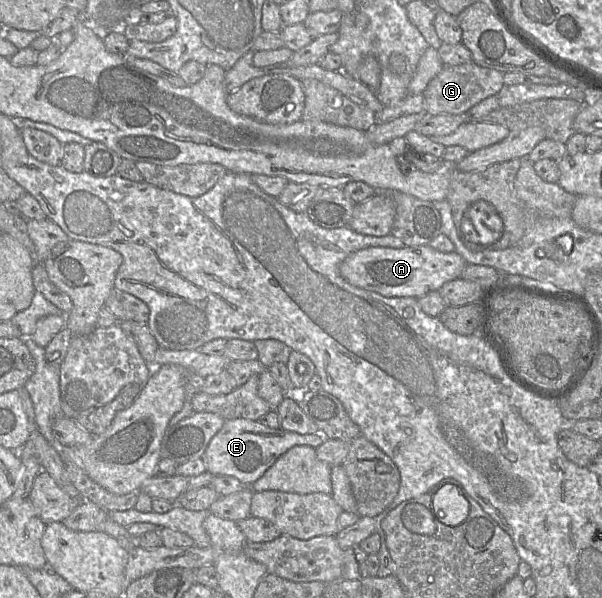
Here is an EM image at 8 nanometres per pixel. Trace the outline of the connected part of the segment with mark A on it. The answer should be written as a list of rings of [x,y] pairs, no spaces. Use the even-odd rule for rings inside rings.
[[[428,244],[405,246],[400,249],[391,247],[368,247],[349,255],[339,266],[341,276],[351,285],[376,292],[386,297],[420,298],[431,291],[436,291],[445,283],[460,278],[467,262],[457,252],[440,252]]]

